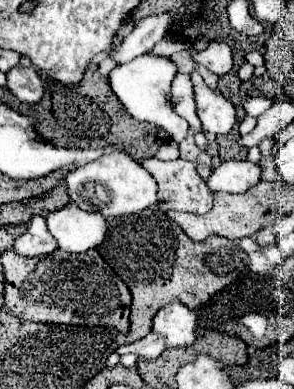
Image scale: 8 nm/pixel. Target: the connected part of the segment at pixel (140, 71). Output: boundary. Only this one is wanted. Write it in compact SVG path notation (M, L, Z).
M148 52L148 54L136 56L134 60L130 60L126 64L120 64L118 68L114 68L110 72L108 78L110 78L110 86L112 86L114 94L118 96L118 100L124 104L126 112L134 120L156 124L156 126L164 128L172 136L174 142L182 142L188 134L188 122L174 112L172 100L170 100L170 86L172 86L176 72L178 72L178 66L172 58Z

